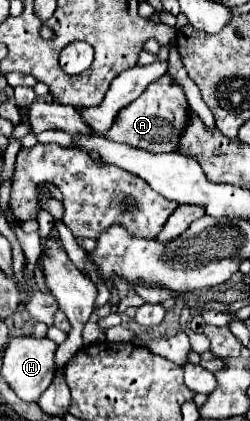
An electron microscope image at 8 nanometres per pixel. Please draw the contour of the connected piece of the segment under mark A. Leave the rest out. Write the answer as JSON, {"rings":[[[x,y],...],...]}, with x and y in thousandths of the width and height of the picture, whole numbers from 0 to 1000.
{"rings":[[[676,176],[644,181],[628,195],[596,200],[588,214],[564,223],[564,233],[532,238],[484,271],[468,271],[436,318],[420,328],[484,342],[516,342],[532,352],[588,356],[604,366],[644,366],[644,361],[700,361],[708,352],[708,328],[724,323],[724,309],[740,304],[740,290],[756,280],[748,266],[748,233],[732,214],[692,195]]]}

